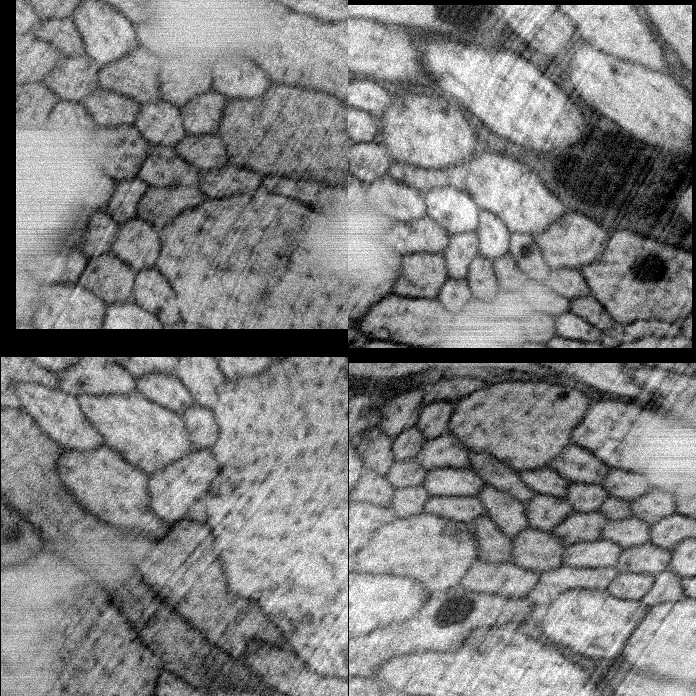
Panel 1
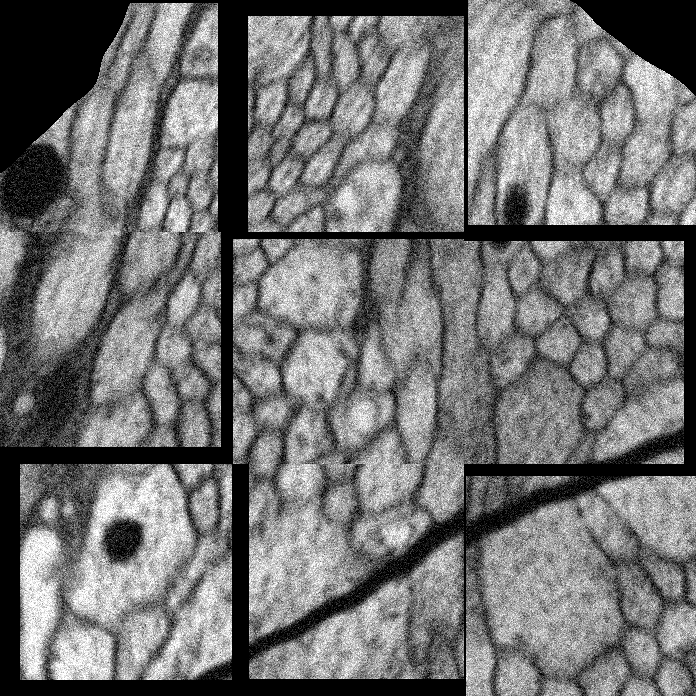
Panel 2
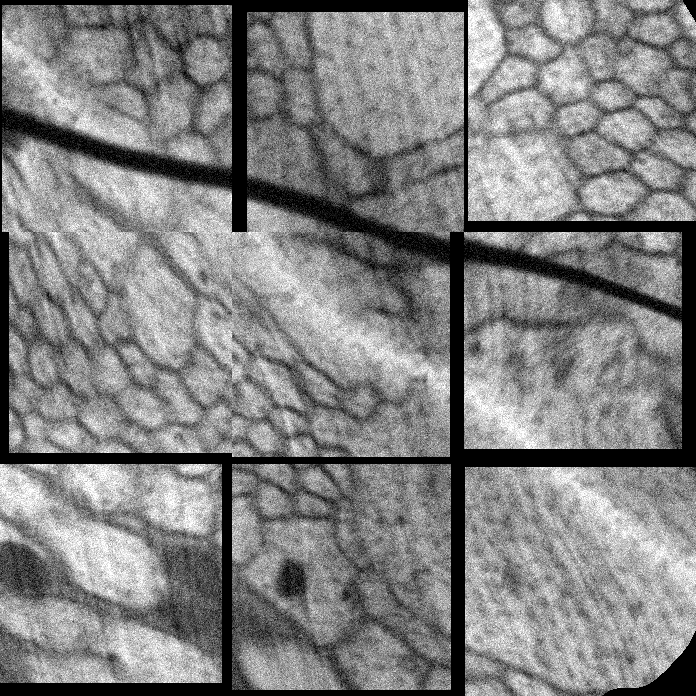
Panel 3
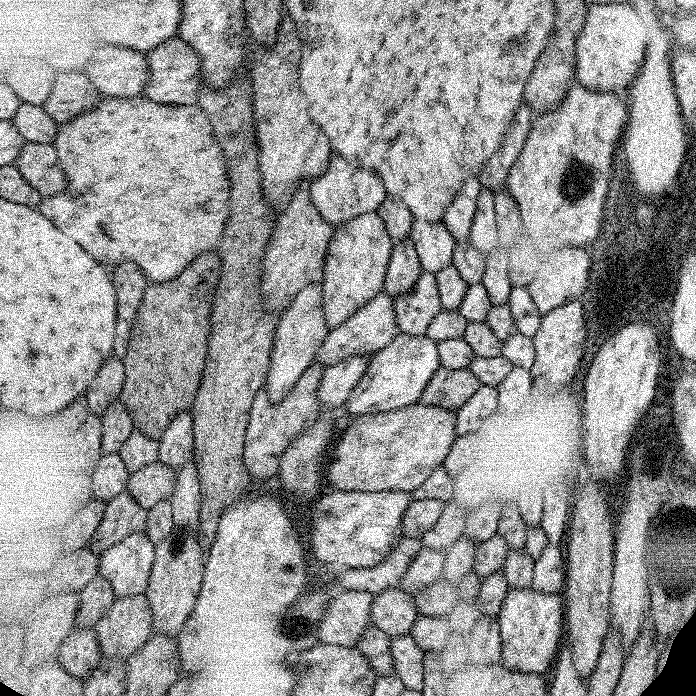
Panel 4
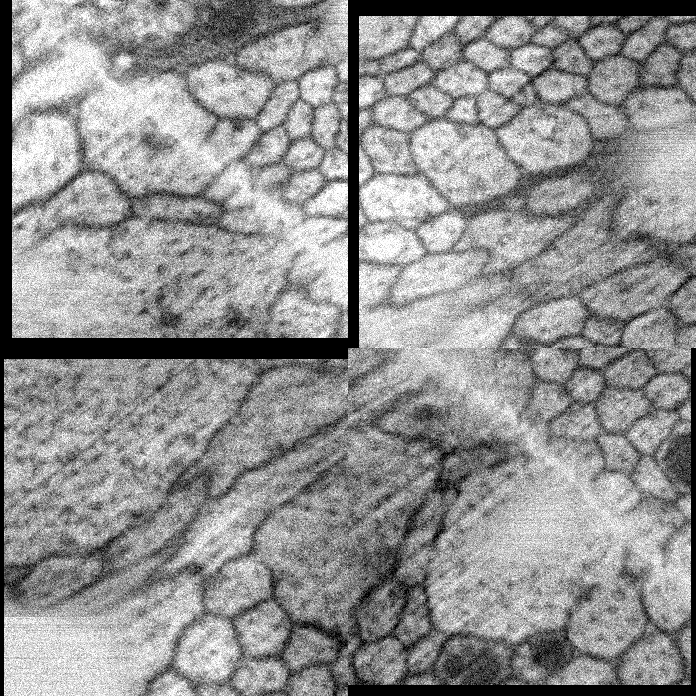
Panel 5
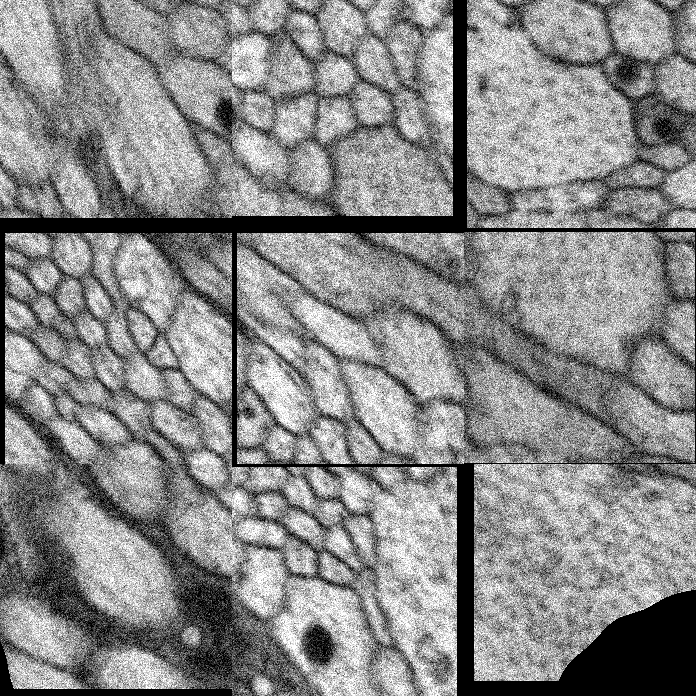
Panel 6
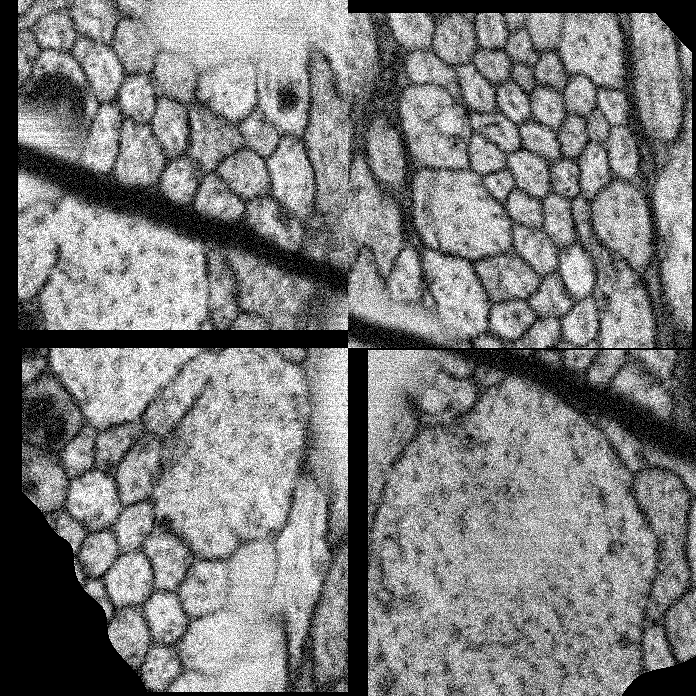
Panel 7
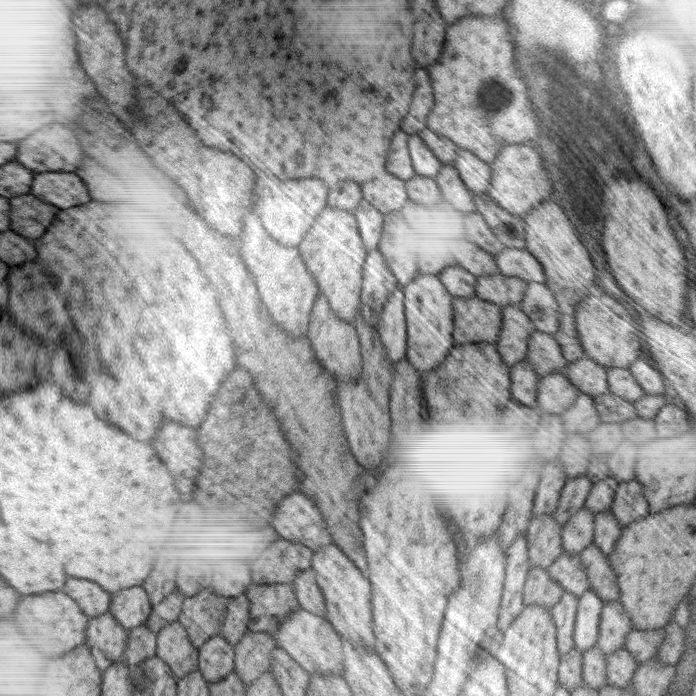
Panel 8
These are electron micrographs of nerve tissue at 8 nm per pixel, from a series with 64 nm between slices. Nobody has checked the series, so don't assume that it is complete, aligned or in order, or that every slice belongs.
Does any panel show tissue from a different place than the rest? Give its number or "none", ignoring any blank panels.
none

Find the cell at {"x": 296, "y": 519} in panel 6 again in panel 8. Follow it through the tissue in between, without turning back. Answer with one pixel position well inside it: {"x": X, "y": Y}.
{"x": 454, "y": 192}

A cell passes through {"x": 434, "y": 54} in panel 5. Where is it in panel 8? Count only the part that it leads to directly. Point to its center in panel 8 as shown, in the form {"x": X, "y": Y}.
{"x": 587, "y": 376}

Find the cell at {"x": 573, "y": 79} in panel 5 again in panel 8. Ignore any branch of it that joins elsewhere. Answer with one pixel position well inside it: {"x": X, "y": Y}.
{"x": 551, "y": 481}

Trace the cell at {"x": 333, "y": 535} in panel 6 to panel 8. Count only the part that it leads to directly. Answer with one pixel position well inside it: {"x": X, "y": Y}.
{"x": 425, "y": 162}

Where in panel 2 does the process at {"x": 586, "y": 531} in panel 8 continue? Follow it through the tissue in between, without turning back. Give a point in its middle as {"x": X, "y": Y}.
{"x": 323, "y": 98}

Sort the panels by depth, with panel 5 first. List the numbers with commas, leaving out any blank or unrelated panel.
5, 7, 2, 6, 4, 1, 3, 8

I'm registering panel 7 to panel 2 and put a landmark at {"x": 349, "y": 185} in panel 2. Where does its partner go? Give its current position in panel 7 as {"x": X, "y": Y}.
{"x": 448, "y": 112}

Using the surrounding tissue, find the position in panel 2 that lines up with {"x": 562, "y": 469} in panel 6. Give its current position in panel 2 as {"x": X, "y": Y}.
{"x": 378, "y": 608}

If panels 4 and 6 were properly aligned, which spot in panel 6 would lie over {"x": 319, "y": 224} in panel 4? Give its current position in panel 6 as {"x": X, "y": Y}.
{"x": 436, "y": 397}

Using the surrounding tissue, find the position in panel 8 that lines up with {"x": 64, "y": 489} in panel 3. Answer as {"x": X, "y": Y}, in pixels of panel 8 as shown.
{"x": 644, "y": 348}

